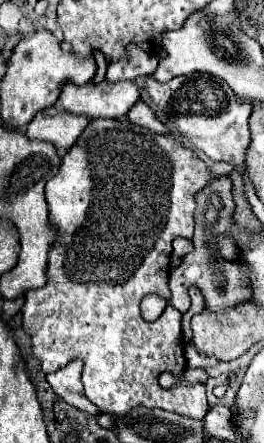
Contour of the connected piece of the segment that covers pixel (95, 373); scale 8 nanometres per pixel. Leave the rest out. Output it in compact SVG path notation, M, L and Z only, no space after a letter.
M125 117L121 119L91 119L91 123L85 127L85 131L79 135L79 139L75 141L75 145L67 151L67 155L63 157L63 165L59 169L59 173L47 183L45 187L45 197L49 203L49 221L51 225L57 229L57 241L53 245L53 249L49 251L49 269L47 269L47 283L39 289L31 289L27 291L27 299L23 305L23 329L27 335L31 335L33 339L33 349L35 349L35 357L41 363L43 373L51 373L57 371L59 367L65 367L71 359L83 359L85 367L83 367L83 387L85 387L85 395L89 397L91 403L95 403L101 413L115 413L115 415L125 415L135 407L159 407L163 411L173 411L179 415L187 415L193 419L203 419L209 411L207 407L207 397L205 397L205 385L203 383L195 383L195 385L177 385L173 389L163 389L159 385L159 375L163 371L181 375L181 371L185 369L185 357L183 357L183 343L181 343L181 313L167 305L165 311L161 313L159 319L155 321L145 321L139 313L139 303L145 295L149 293L157 293L163 299L171 299L171 291L169 291L169 261L171 261L171 241L175 237L193 237L193 211L195 211L195 193L199 189L203 189L205 185L209 185L213 181L213 173L209 171L209 167L205 165L205 161L201 161L197 157L197 153L185 145L181 145L175 137L171 135L157 135L149 129L143 129L131 121L127 121Z

